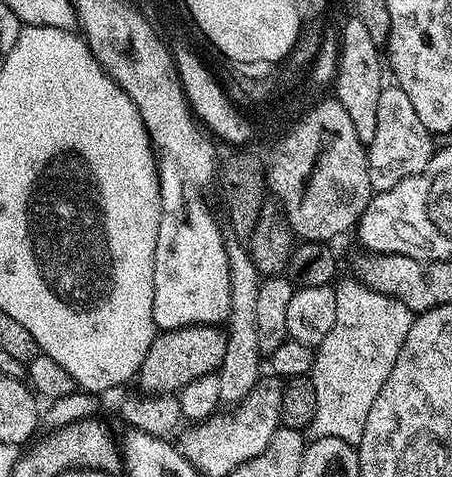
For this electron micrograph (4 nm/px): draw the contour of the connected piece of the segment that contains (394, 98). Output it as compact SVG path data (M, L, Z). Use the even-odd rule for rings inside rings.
M385 84L379 96L379 117L375 127L375 140L367 144L369 151L369 171L374 191L390 190L403 180L421 174L435 153L434 135L423 128L407 92L396 84Z

